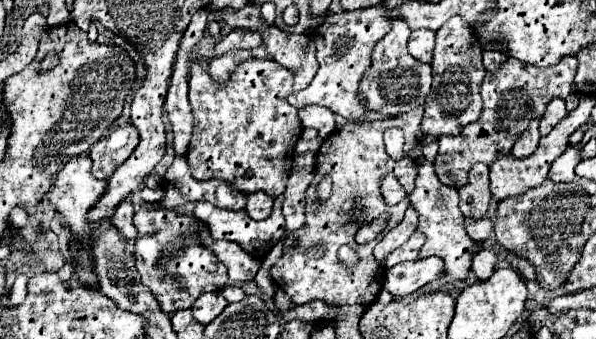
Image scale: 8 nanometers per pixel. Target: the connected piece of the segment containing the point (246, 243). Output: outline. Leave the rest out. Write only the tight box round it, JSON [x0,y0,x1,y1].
[194,197,284,259]

